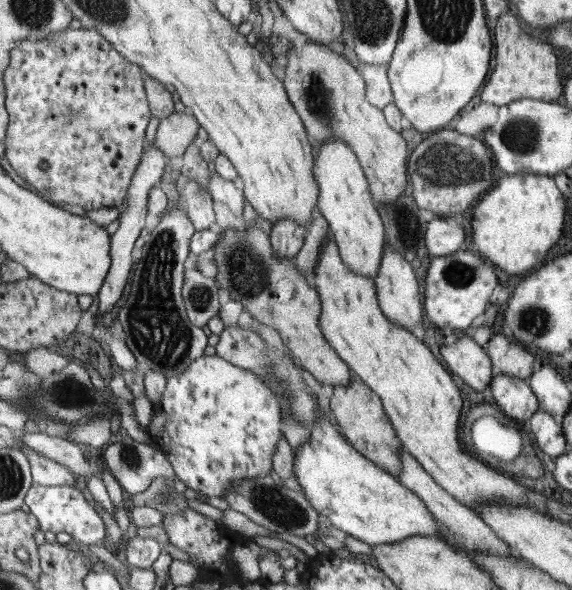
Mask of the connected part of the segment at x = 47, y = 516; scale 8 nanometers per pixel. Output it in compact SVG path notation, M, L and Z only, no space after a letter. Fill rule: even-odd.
M32 484L25 497L25 509L39 520L44 532L68 532L82 547L101 544L106 536L105 524L96 509L86 501L84 494L69 485Z

